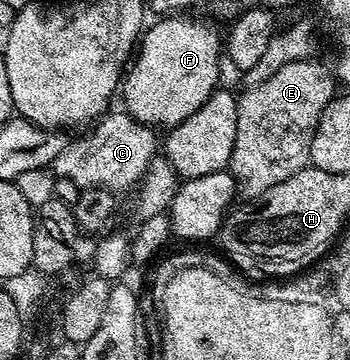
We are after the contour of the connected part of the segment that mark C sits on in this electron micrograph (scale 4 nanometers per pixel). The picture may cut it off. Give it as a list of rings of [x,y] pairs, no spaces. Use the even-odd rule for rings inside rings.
[[[112,111],[94,125],[88,136],[68,143],[53,161],[53,171],[60,181],[76,184],[76,189],[109,188],[122,193],[122,188],[134,189],[147,174],[147,168],[157,156],[157,140],[148,125],[134,120],[126,111]]]

